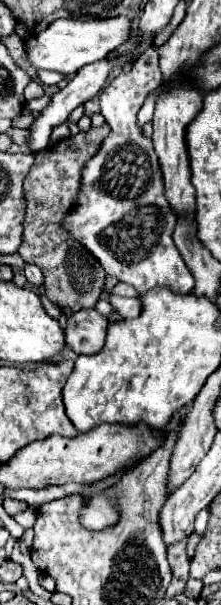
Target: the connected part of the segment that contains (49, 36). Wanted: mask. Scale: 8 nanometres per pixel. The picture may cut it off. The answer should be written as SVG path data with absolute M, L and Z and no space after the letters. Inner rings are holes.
M113 18L113 20L55 20L37 36L31 36L25 44L25 60L35 70L55 70L59 74L75 74L89 62L105 58L109 52L119 48L129 40L131 20Z

